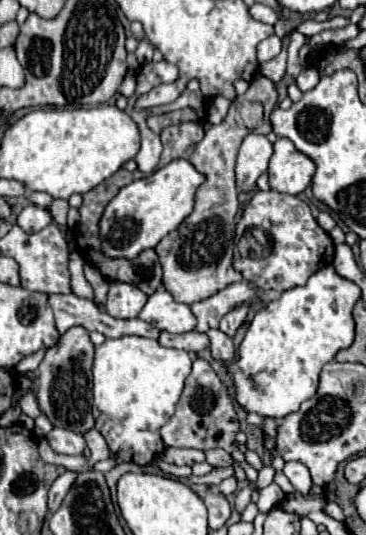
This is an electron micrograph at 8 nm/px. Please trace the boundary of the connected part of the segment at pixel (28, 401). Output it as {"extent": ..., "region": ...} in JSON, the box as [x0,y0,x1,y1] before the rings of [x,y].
{"extent":[19,391,41,417],"region":[[[27,391],[21,399],[19,399],[19,407],[21,407],[21,411],[25,413],[25,415],[29,415],[29,417],[39,417],[41,415],[41,409],[39,409],[39,405],[37,405],[37,399],[35,399],[35,393],[33,391]]]}

